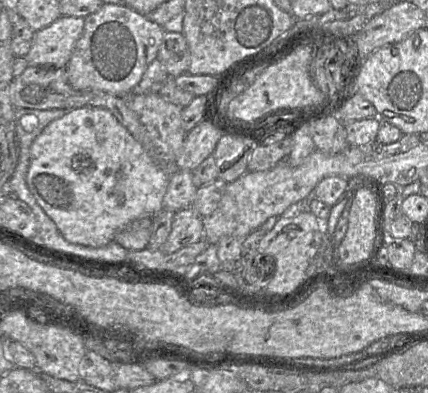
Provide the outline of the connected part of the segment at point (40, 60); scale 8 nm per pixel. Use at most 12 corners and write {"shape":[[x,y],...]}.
{"shape":[[61,16],[35,32],[28,66],[65,68],[83,17]]}

